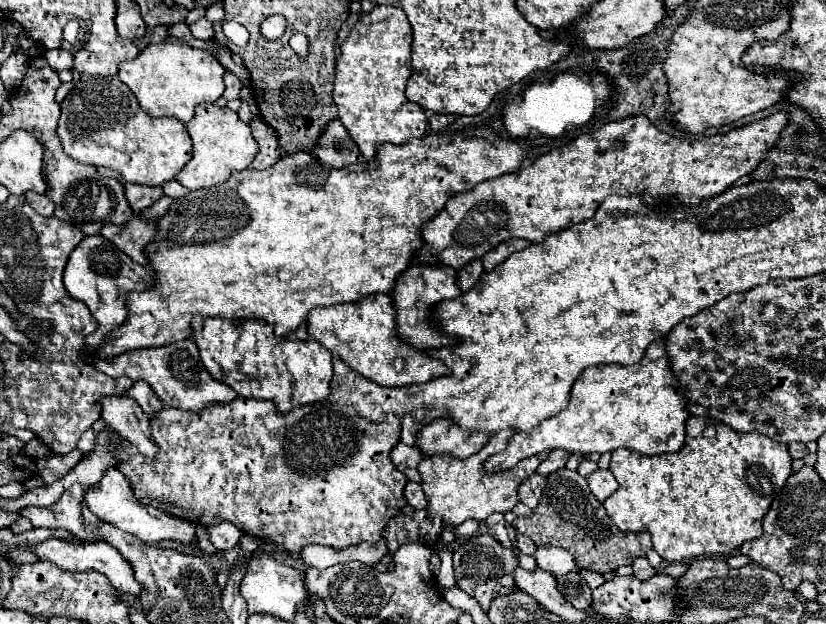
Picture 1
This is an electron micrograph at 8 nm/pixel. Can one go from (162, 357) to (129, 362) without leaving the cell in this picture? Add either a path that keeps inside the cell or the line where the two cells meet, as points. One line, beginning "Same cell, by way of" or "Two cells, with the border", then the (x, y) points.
Same cell, by way of (146, 354)

